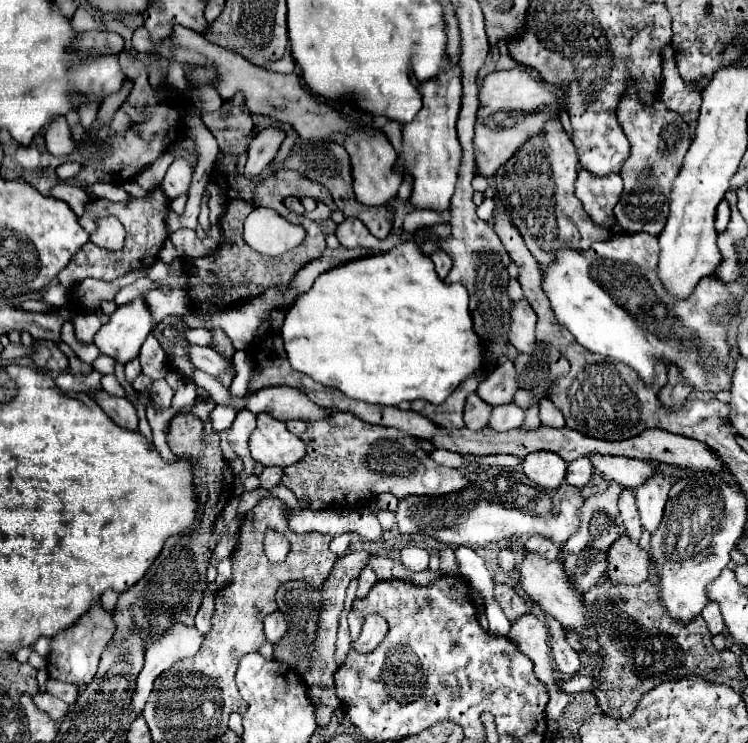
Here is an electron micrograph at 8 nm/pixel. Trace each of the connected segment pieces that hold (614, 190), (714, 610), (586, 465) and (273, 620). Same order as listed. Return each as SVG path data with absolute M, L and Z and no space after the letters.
M580 167L578 179L576 179L576 195L582 201L586 213L594 219L598 225L616 227L616 221L612 219L612 209L618 203L622 195L622 179L620 175L594 175L588 169Z
M710 603L708 607L704 607L704 611L700 613L708 625L708 631L712 637L724 633L724 623L722 623L722 615L718 611L718 605L716 603Z
M588 457L576 459L568 463L568 473L566 473L566 483L572 487L584 487L592 477L592 463Z
M274 611L264 619L264 633L266 633L266 639L272 643L280 641L280 637L286 633L286 627L288 623L284 621L284 615L280 611Z

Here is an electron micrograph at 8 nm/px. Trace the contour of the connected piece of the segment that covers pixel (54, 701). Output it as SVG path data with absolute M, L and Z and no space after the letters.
M38 693L34 697L34 703L38 703L38 707L42 707L42 711L46 711L48 715L52 715L52 719L58 721L58 723L68 713L68 705L62 699L58 699L58 697L50 695L50 693Z

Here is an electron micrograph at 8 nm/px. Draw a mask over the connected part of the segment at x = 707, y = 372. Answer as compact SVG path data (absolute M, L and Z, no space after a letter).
M616 233L614 239L598 241L586 251L578 251L570 245L564 245L542 273L542 289L550 299L560 325L564 325L582 347L592 353L600 353L604 357L612 357L630 365L644 379L644 383L652 383L654 363L656 359L664 359L666 363L676 363L696 391L730 391L730 347L726 343L726 333L732 315L724 309L724 303L730 303L726 285L718 279L706 277L698 283L690 299L676 301L666 293L666 289L658 281L656 263L656 237L650 237L648 233Z

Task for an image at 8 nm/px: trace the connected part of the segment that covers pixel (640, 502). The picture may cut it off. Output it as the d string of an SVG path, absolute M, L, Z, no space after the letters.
M658 473L654 475L654 479L648 479L642 487L636 489L636 505L640 511L642 525L648 533L654 533L662 521L670 487L670 481Z

